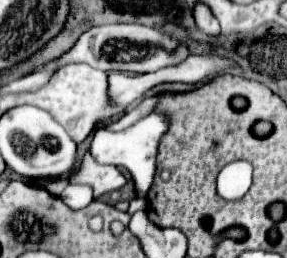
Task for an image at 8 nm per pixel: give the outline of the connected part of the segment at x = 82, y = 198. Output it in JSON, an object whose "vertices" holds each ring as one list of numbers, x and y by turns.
{"vertices":[[69,183,65,187,65,191,61,193,61,199,71,209,82,209,94,200,93,190,88,185,73,185,73,183]]}

